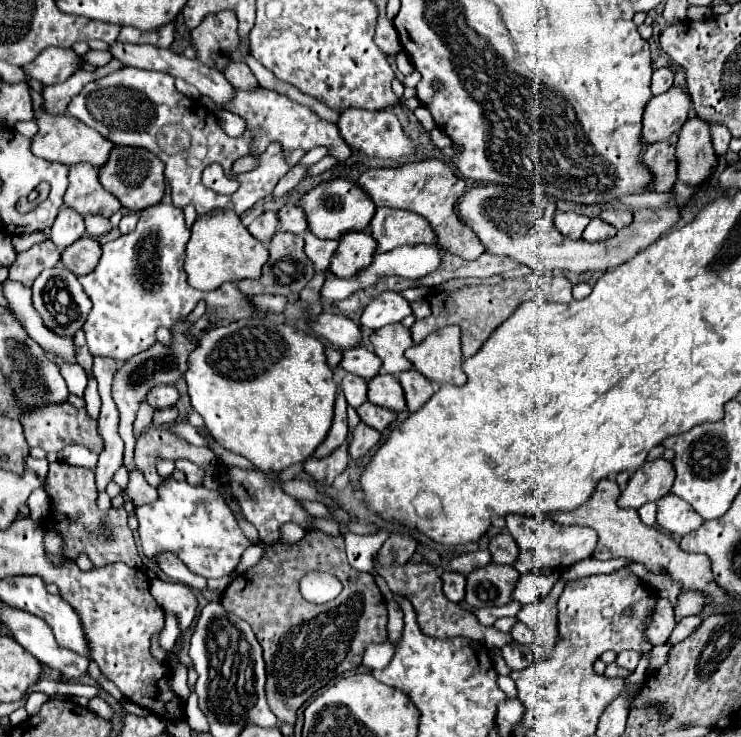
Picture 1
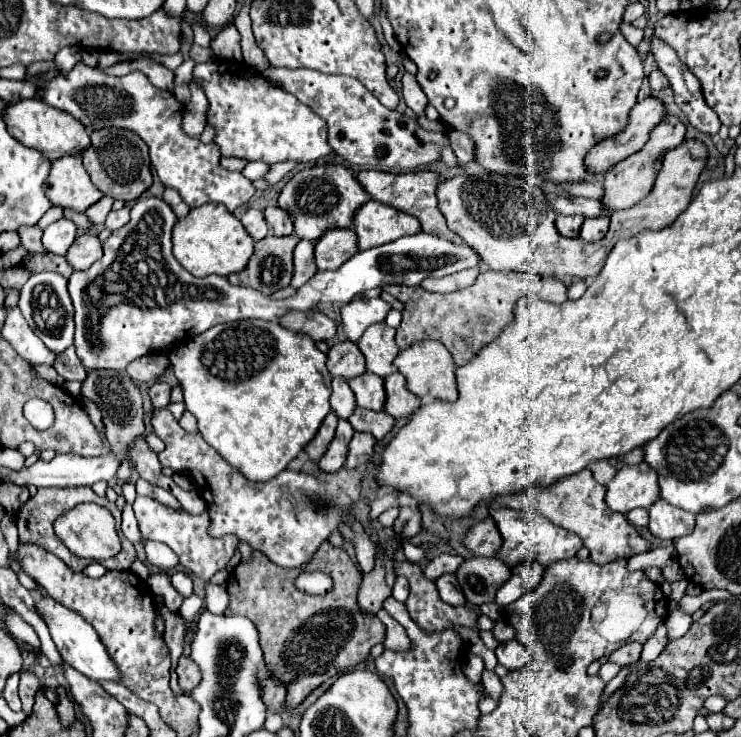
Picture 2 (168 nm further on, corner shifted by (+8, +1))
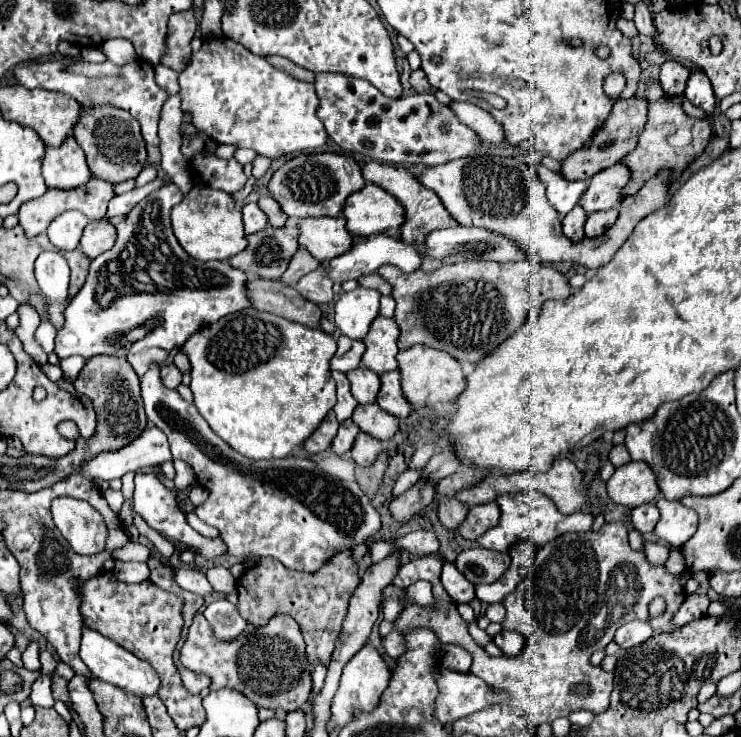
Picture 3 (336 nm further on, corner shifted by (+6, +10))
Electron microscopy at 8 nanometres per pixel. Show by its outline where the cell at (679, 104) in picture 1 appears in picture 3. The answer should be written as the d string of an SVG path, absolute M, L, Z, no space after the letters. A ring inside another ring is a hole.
M628 98L628 100L616 100L608 120L604 122L604 126L592 136L592 146L582 146L580 150L572 152L568 156L568 160L562 162L560 174L566 180L588 180L594 174L598 174L600 170L616 164L622 160L622 156L626 156L628 152L632 152L632 148L636 148L636 140L644 128L644 120L646 120L646 112L648 112L648 102L644 98Z

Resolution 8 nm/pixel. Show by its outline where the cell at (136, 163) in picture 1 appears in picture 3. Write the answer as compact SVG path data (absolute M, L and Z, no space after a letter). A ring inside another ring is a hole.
M110 104L82 108L80 118L72 128L72 136L84 150L92 176L106 182L118 184L128 178L136 178L146 164L146 142L140 134L140 124L126 110L114 108Z

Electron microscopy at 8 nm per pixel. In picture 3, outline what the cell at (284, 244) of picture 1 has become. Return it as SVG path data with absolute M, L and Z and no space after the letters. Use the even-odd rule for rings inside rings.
M288 220L282 228L266 226L264 230L246 236L248 246L228 262L250 276L276 280L284 274L290 258L298 250L296 236L296 220Z

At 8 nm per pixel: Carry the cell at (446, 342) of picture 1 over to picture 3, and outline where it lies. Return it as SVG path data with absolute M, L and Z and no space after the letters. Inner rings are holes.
M412 346L408 350L398 352L396 360L398 360L398 374L400 374L400 386L402 386L404 398L412 406L432 408L438 402L454 402L466 388L460 362L452 360L452 356L448 356L446 352L440 352L436 348Z

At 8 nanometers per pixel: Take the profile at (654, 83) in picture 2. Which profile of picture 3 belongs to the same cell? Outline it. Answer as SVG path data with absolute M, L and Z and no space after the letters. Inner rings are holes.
M666 60L660 66L660 84L666 94L672 94L672 96L682 94L686 88L688 76L690 76L690 70L676 60Z

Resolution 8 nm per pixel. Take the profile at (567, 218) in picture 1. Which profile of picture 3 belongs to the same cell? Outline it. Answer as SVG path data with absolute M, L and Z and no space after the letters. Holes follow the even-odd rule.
M576 206L572 208L572 212L568 212L562 220L562 228L564 228L564 234L572 240L572 242L580 242L584 240L584 222L586 222L586 212Z

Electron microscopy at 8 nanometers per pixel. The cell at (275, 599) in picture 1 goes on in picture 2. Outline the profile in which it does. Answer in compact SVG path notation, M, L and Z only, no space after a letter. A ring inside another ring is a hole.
M322 543L318 553L300 567L302 571L326 571L334 579L334 587L326 595L306 595L294 587L298 569L286 569L274 565L264 553L252 551L252 559L238 563L230 573L226 591L230 605L226 613L248 617L258 633L264 653L266 671L286 687L286 709L300 705L310 691L330 677L342 673L342 669L356 667L370 655L370 649L384 641L382 621L358 607L358 589L362 585L362 573L344 549Z

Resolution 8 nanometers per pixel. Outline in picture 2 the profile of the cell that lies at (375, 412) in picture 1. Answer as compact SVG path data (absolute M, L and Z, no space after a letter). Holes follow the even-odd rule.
M356 407L348 421L356 431L372 433L376 439L382 439L394 425L394 417L390 417L386 411L370 411L362 407Z

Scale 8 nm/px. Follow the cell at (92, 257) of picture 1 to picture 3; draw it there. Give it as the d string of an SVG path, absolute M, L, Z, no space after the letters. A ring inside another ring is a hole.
M104 218L104 220L90 222L84 228L84 234L82 234L82 240L80 240L80 248L88 258L94 260L102 252L110 250L114 246L114 242L116 242L116 228Z

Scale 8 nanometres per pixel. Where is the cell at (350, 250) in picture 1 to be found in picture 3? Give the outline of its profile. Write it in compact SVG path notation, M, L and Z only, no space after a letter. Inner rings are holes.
M300 218L298 242L318 262L328 262L352 248L352 234L346 230L346 220L336 218Z

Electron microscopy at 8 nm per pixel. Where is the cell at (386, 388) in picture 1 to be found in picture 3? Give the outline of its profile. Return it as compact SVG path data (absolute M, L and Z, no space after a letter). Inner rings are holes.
M356 368L352 372L346 374L348 380L350 380L350 394L356 398L358 404L372 404L374 398L376 398L376 392L378 392L378 374L366 370L366 368Z

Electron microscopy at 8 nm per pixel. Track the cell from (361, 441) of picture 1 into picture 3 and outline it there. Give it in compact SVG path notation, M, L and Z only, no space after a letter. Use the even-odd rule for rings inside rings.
M360 432L358 438L354 440L350 456L360 466L372 466L380 452L382 452L382 442L372 438L372 436L368 436L368 434L364 434L364 432Z

